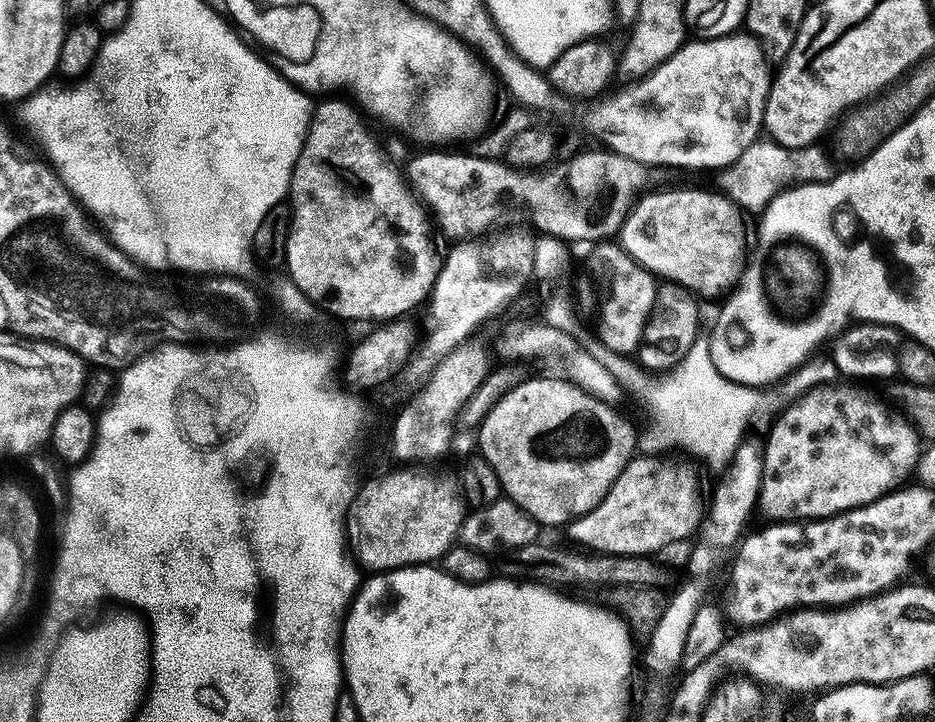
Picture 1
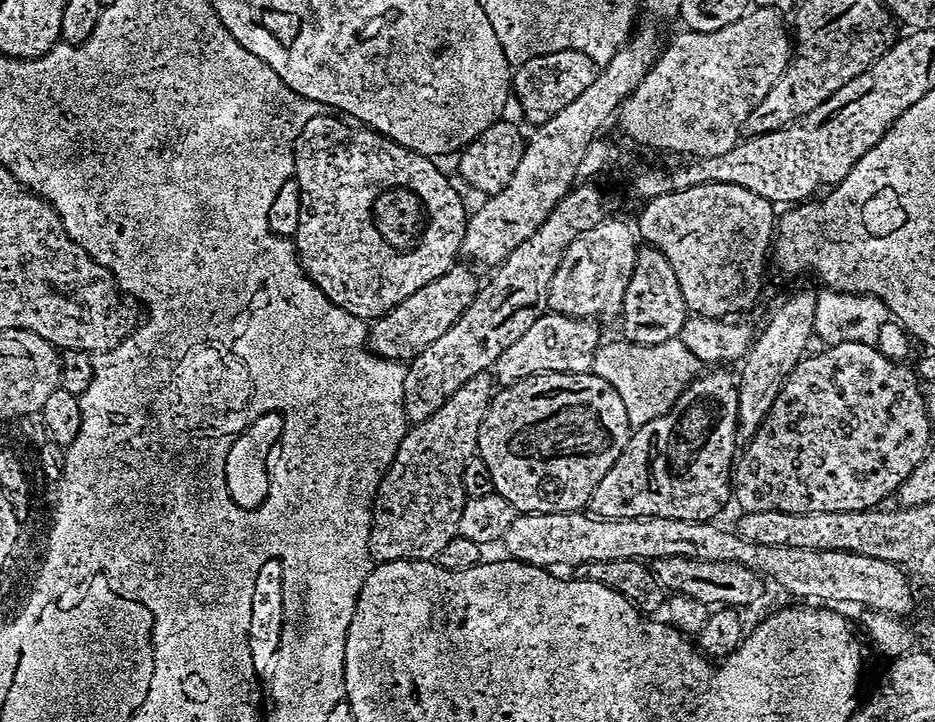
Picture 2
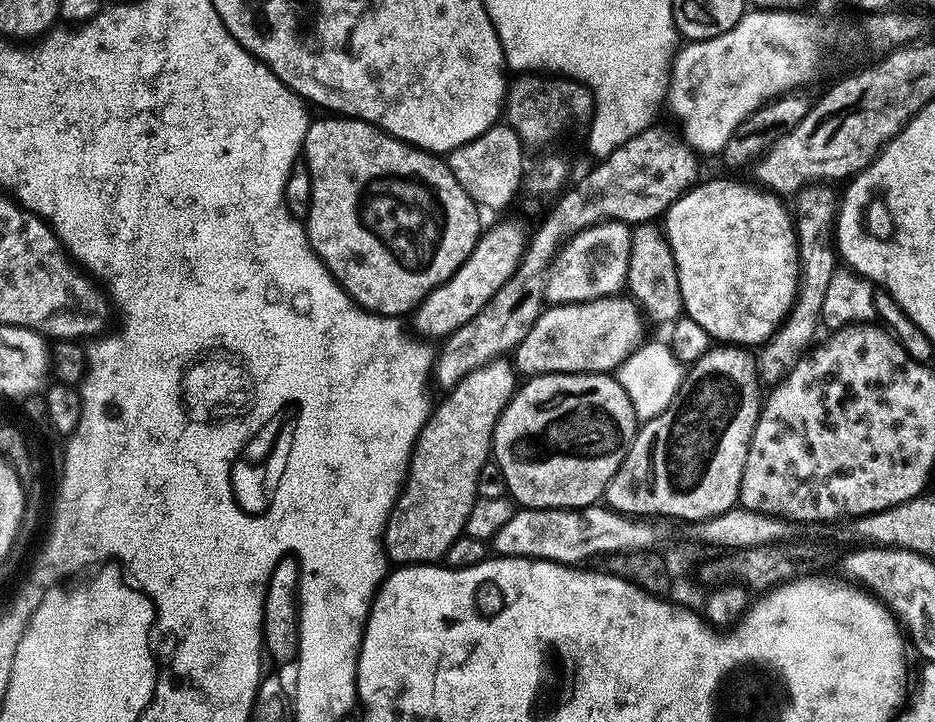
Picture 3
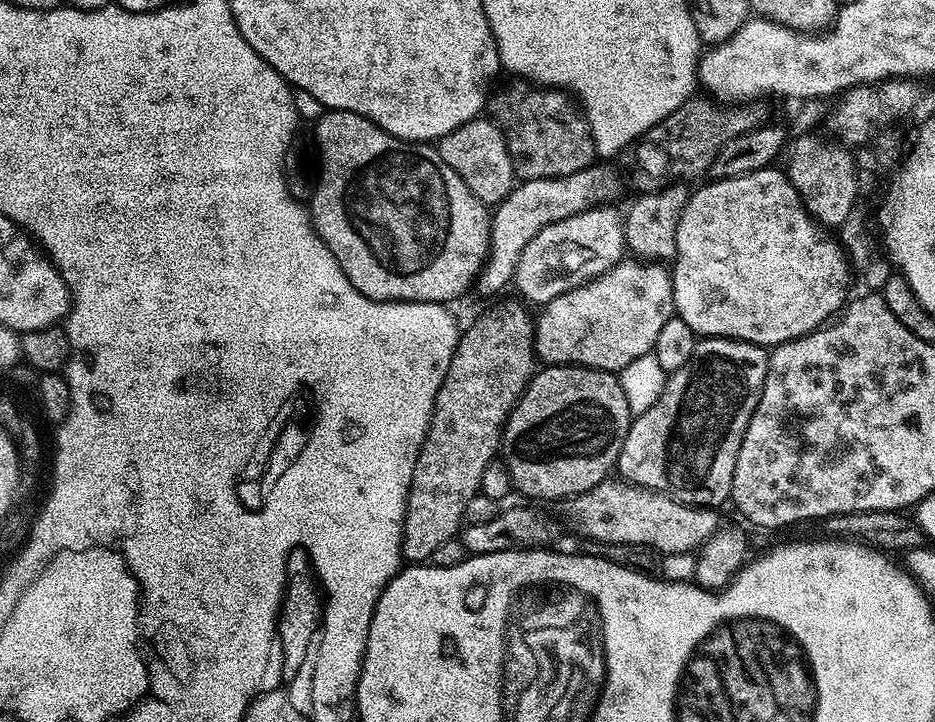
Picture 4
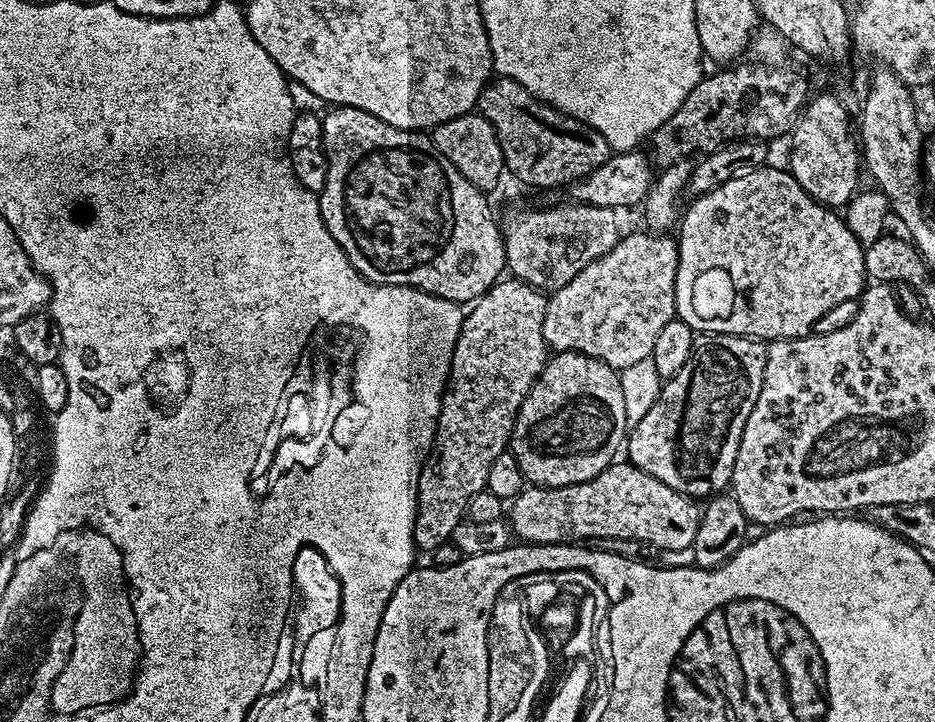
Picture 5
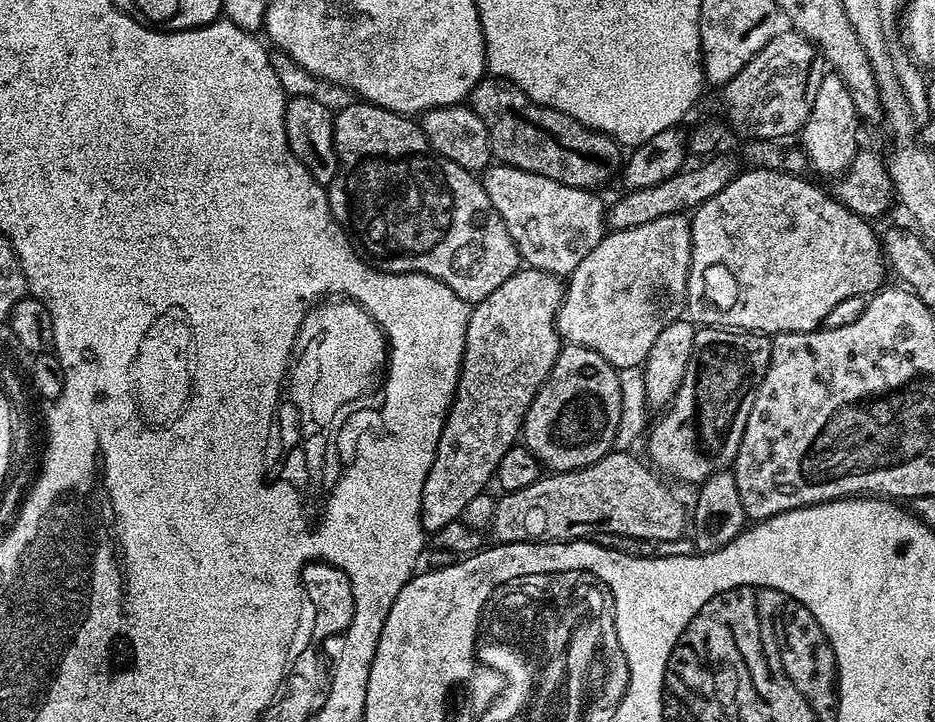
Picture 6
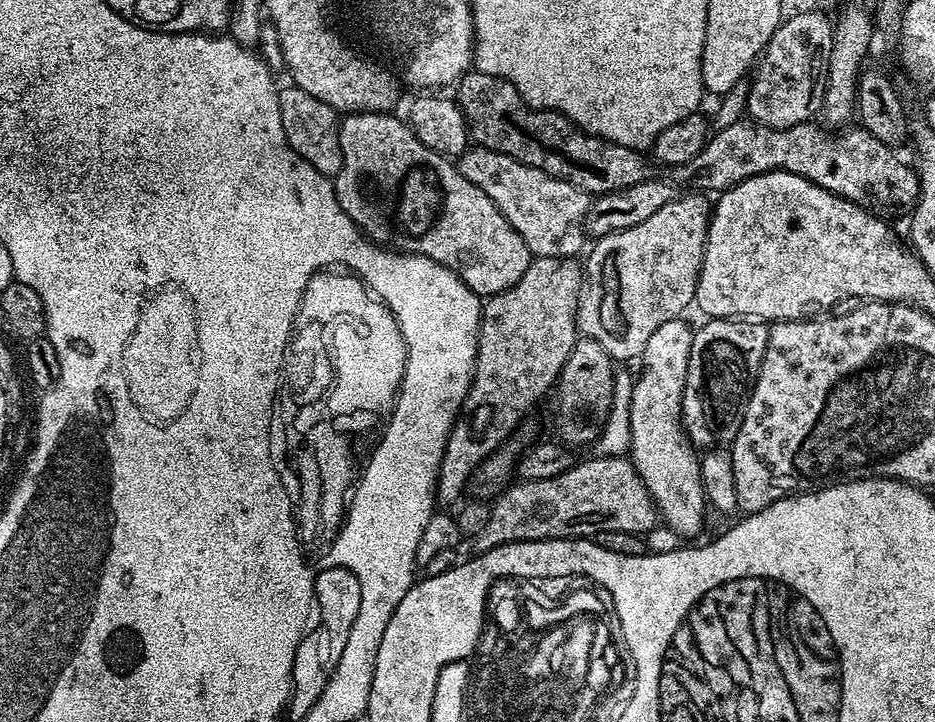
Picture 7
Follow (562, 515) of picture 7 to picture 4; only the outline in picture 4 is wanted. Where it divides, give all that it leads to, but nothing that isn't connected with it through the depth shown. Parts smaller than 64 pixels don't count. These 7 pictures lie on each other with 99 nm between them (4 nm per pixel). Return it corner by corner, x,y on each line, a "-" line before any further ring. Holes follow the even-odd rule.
619,478
603,480
588,492
575,497
576,520
593,541
601,544
637,544
655,548
664,556
695,553
722,528
716,508
683,504
663,492
637,488

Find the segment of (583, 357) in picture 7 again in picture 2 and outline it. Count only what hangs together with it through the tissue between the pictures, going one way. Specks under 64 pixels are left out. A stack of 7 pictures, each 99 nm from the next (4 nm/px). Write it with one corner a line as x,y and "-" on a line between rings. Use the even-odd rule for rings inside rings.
595,371
547,372
545,376
515,385
509,392
512,393
493,412
491,409
487,413
480,434
478,456
481,461
484,459
483,467
492,478
495,495
506,498
520,514
587,509
593,503
596,487
609,479
630,443
626,402

